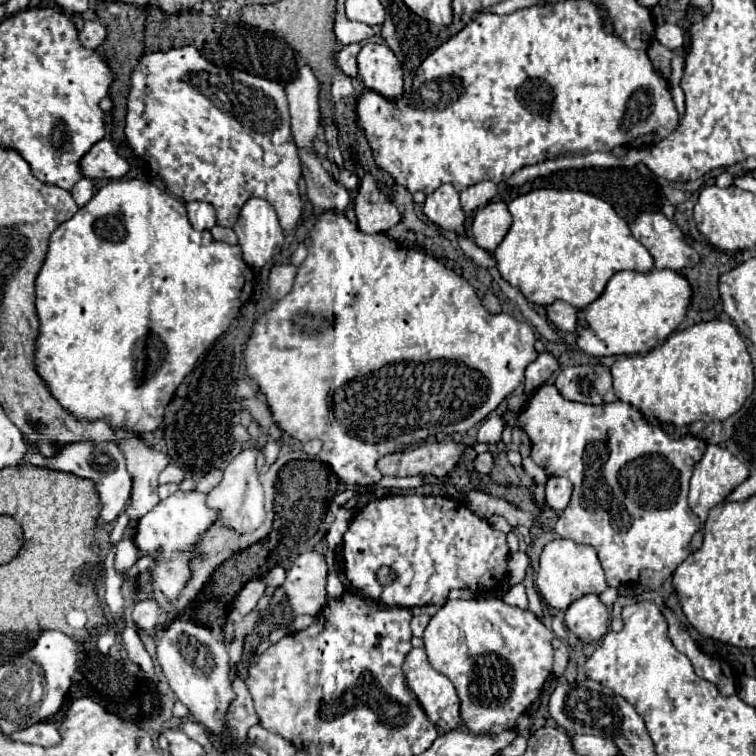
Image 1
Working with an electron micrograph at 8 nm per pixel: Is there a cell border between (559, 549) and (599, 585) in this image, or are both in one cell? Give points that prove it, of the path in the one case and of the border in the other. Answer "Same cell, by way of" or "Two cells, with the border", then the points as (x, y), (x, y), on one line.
Same cell, by way of (587, 577)

